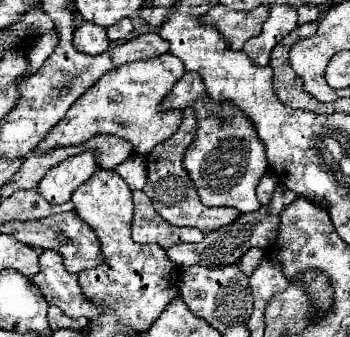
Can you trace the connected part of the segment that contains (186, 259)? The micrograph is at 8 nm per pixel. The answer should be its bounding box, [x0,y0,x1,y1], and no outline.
[166,184,296,268]

